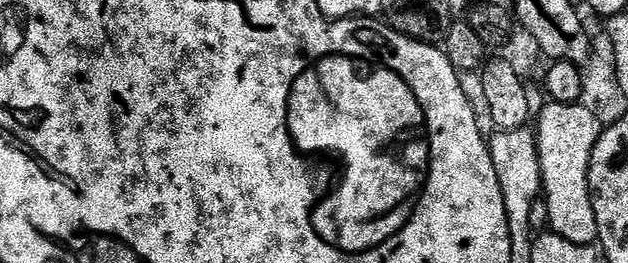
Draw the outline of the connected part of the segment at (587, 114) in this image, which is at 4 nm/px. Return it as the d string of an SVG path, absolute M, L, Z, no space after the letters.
M547 102L537 114L539 128L539 161L543 175L542 195L547 196L547 220L551 223L550 231L568 242L594 245L598 241L597 218L593 214L593 202L589 194L589 162L593 154L593 146L597 146L601 125L593 118L590 110L582 102L573 104L556 104Z

